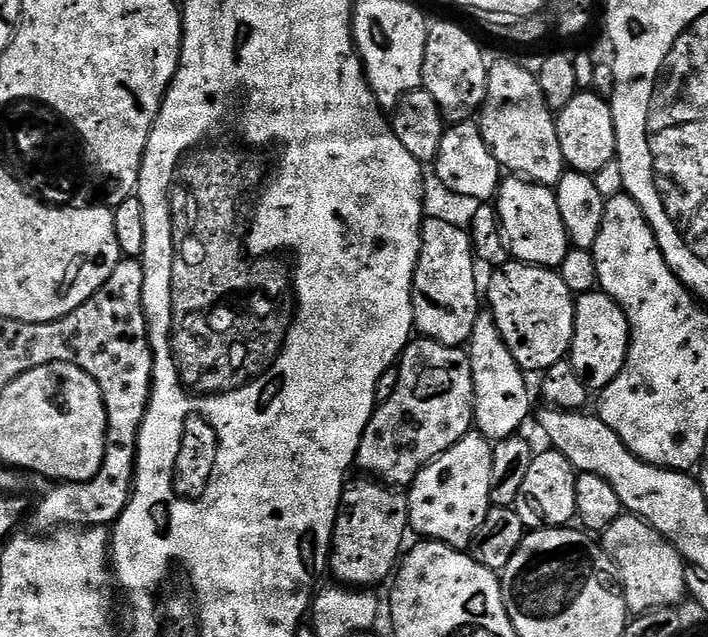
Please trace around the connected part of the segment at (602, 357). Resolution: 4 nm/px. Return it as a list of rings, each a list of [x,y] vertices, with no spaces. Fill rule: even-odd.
[[[599,290],[582,292],[575,297],[574,338],[570,359],[574,370],[582,378],[589,390],[603,390],[622,370],[628,357],[628,343],[632,335],[628,329],[628,319],[623,310]]]

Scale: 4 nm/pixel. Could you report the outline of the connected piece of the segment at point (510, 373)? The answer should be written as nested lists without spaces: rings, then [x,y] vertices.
[[[481,311],[474,322],[468,357],[474,378],[474,424],[480,435],[493,442],[517,435],[532,412],[532,396],[524,381],[525,373],[514,362],[514,354],[500,336],[491,311]]]

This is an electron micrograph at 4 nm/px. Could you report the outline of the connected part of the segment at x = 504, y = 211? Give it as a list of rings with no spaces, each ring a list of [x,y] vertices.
[[[508,178],[501,183],[494,203],[504,228],[508,251],[519,263],[537,264],[540,268],[559,269],[570,250],[568,231],[558,210],[555,191],[546,184],[533,184],[523,178]]]

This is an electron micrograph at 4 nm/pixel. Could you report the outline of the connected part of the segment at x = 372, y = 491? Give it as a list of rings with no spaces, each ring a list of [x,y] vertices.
[[[360,479],[364,480],[349,483],[340,499],[340,517],[336,520],[336,535],[332,538],[330,572],[340,579],[337,581],[341,585],[372,590],[388,575],[389,579],[401,563],[406,548],[404,535],[410,532],[408,497],[379,479]]]

